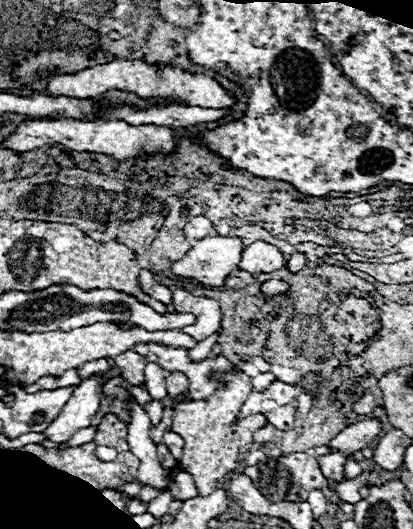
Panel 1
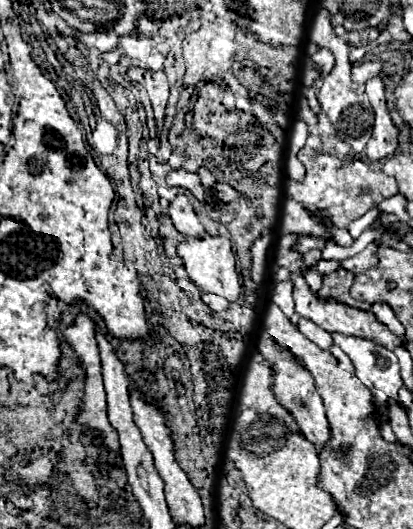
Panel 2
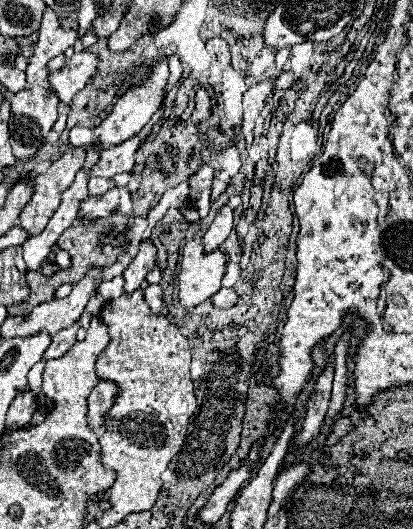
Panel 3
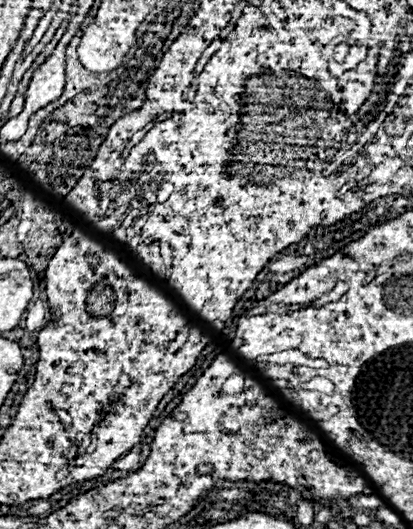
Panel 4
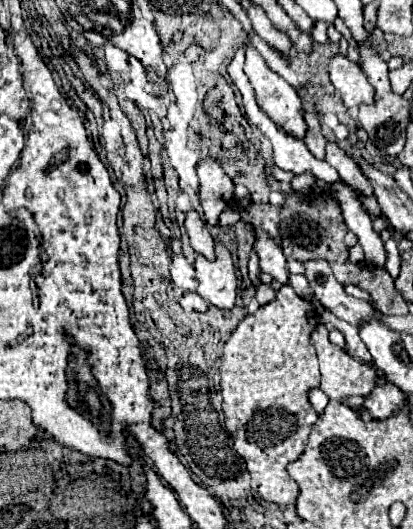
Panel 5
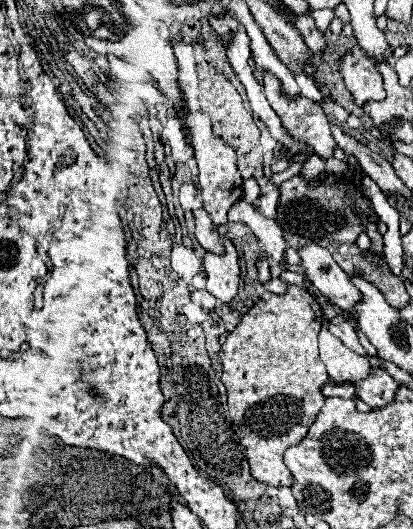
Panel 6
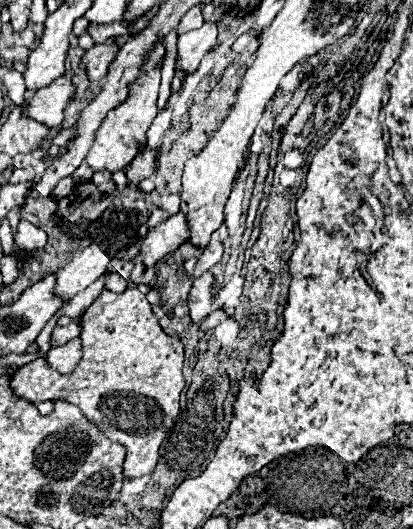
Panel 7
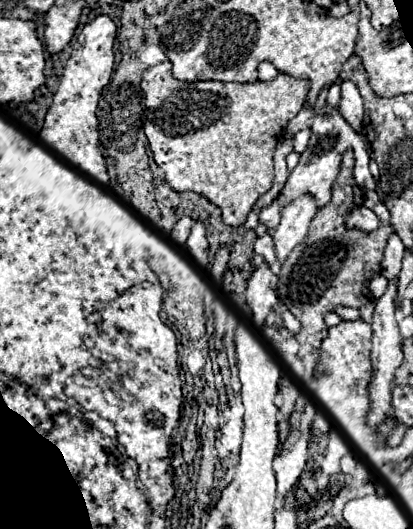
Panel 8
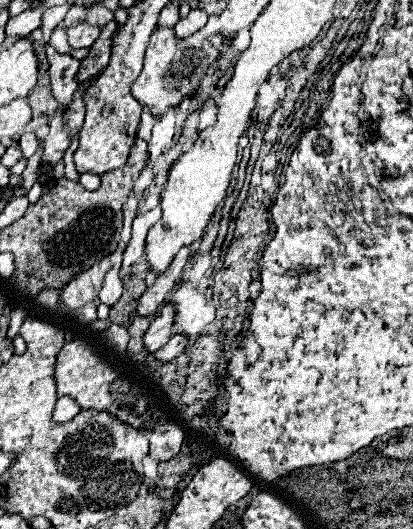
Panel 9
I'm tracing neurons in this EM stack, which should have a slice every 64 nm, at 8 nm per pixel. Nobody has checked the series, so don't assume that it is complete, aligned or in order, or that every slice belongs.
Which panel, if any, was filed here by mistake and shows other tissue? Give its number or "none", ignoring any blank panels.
4

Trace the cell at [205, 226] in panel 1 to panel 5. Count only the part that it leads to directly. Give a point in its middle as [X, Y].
[191, 302]

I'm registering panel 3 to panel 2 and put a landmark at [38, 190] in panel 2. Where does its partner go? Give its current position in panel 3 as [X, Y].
[372, 194]

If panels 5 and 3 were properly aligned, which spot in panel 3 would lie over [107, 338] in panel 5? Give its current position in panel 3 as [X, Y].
[305, 338]

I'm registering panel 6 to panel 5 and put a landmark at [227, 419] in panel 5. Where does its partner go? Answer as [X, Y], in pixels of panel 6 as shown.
[229, 411]

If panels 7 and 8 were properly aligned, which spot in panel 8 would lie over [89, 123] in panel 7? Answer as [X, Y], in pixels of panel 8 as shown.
[381, 354]

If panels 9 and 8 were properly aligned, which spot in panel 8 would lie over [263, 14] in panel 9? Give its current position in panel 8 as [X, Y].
[272, 507]

